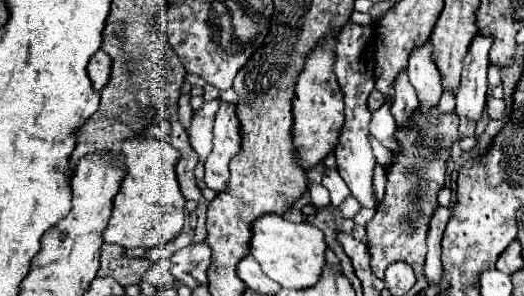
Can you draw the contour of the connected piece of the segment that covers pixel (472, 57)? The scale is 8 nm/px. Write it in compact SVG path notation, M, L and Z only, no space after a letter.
M476 35L472 47L464 59L462 81L456 93L456 113L478 123L486 109L486 93L488 93L488 51L492 45L492 37Z

